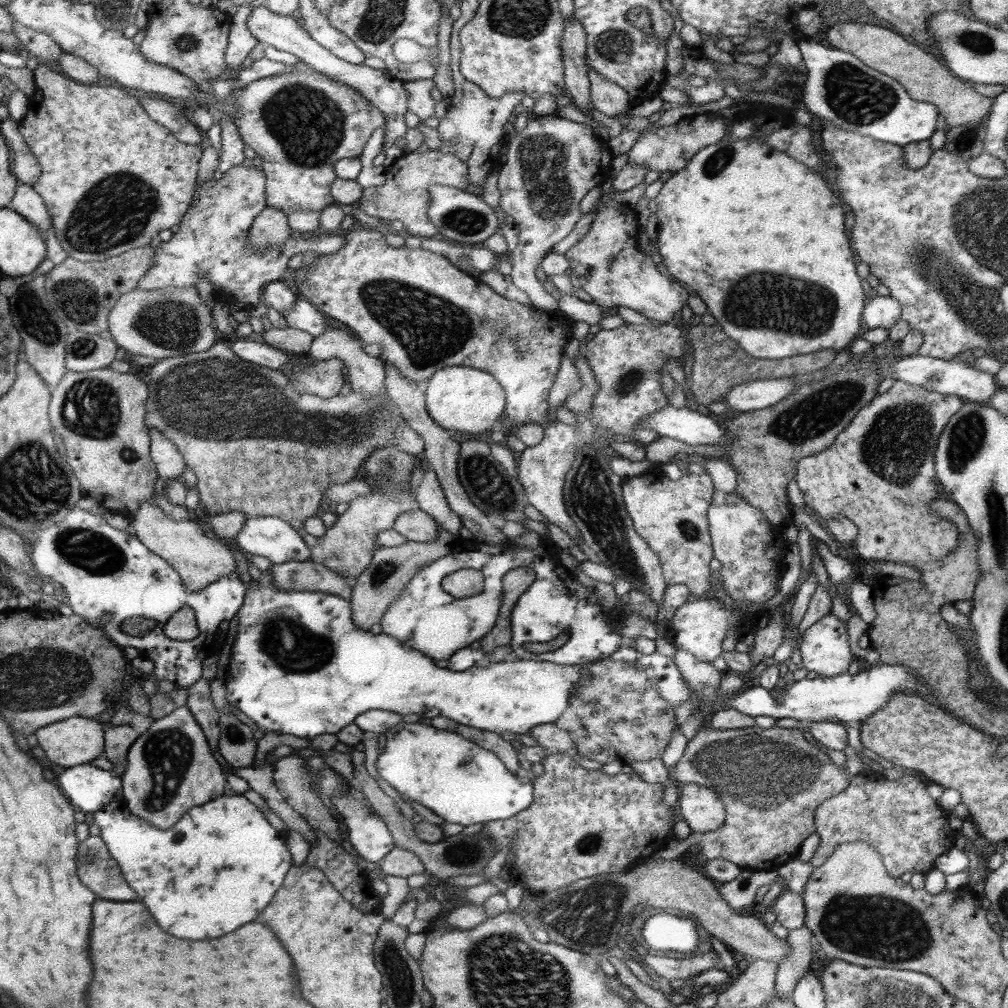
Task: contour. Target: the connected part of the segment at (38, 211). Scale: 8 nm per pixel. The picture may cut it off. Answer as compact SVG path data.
M19 182L12 201L7 207L14 212L20 213L20 215L24 216L24 219L34 223L38 227L42 239L46 240L46 233L48 233L50 225L53 225L51 215L42 197L32 188L32 185Z

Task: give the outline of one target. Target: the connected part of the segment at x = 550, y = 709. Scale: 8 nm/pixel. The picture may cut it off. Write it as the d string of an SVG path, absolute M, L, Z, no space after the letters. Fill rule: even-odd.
M252 579L251 584L248 584L242 610L237 615L238 631L236 632L234 643L231 646L229 668L224 676L227 702L236 706L248 718L252 718L264 730L293 734L294 736L306 739L324 733L336 734L344 726L352 724L359 714L371 710L392 711L401 715L420 714L427 718L434 718L441 714L446 718L460 722L460 724L470 725L472 728L479 728L480 730L494 732L499 735L504 733L504 731L522 735L528 733L528 730L536 725L554 723L556 718L562 716L564 710L570 706L570 700L572 700L576 688L580 688L584 680L594 678L596 673L603 669L597 662L590 664L590 669L584 669L581 664L562 665L540 660L513 659L504 662L494 662L494 664L490 664L486 668L476 667L470 668L470 670L464 670L464 672L454 672L447 667L438 667L435 661L429 656L424 655L419 650L413 649L411 646L400 642L400 640L386 633L373 634L369 630L357 627L352 622L350 601L344 599L344 597L318 591L308 592L298 591L298 589L282 589L276 583L259 584L254 579Z

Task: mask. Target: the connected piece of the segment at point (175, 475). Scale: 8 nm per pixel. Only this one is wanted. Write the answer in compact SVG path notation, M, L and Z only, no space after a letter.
M154 427L149 428L149 435L151 438L151 459L155 465L157 477L166 482L178 480L186 466L176 445Z

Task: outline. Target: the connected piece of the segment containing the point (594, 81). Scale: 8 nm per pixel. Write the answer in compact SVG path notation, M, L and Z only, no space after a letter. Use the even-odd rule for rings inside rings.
M588 66L588 77L591 84L590 102L593 106L608 116L625 120L625 113L632 108L628 93L620 85L602 78L590 66Z

